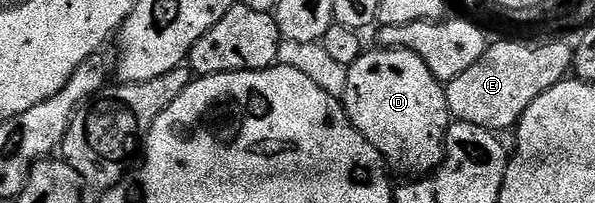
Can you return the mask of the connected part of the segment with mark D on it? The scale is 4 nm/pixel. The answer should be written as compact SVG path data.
M380 47L374 50L374 53L362 52L358 61L349 66L347 91L343 98L345 110L353 126L376 147L382 162L392 172L394 169L397 173L405 173L401 175L409 179L424 178L440 169L445 159L445 136L449 134L451 124L445 85L431 75L427 63L423 63L415 51Z

